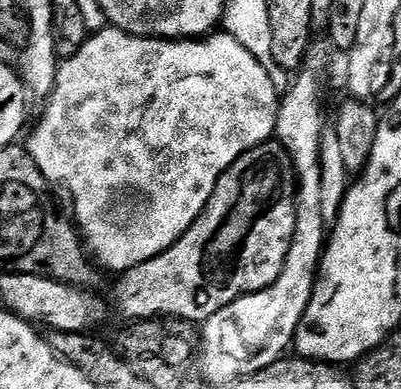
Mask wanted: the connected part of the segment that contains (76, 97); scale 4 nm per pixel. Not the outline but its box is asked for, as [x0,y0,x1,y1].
[24,26,280,274]

